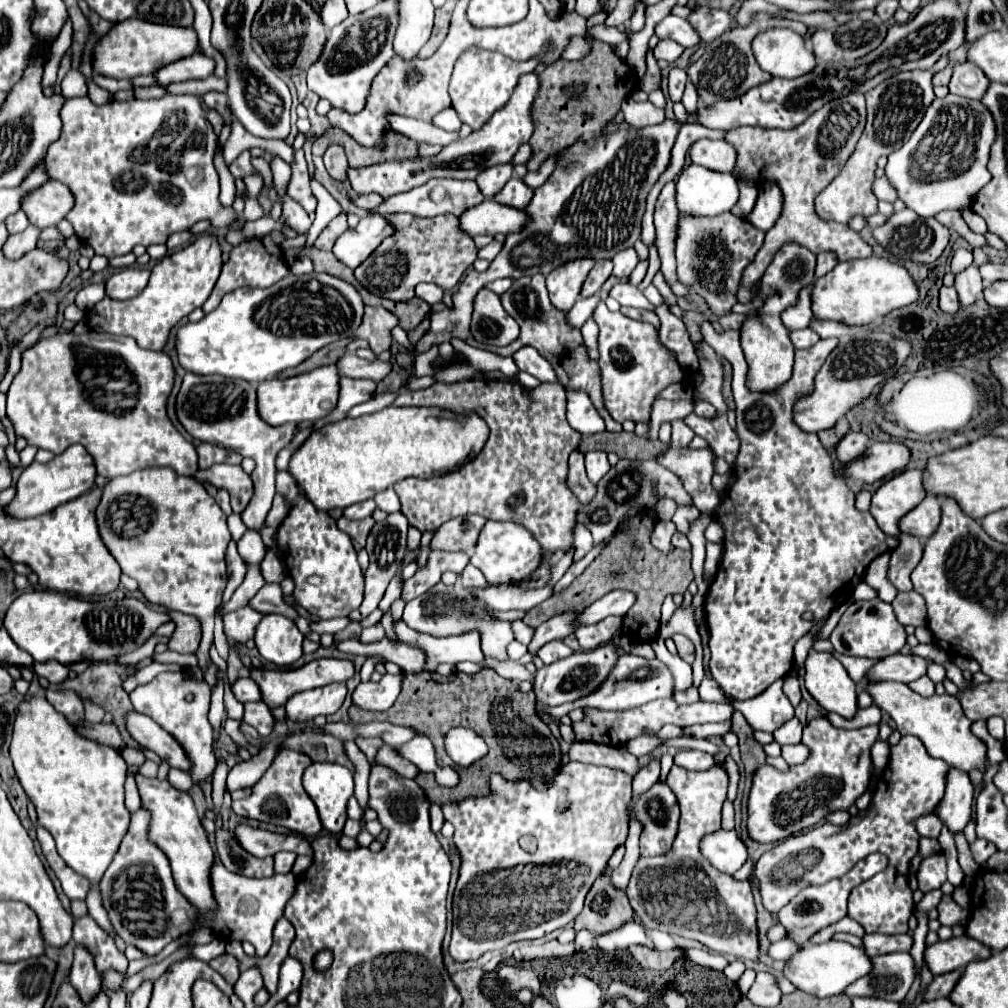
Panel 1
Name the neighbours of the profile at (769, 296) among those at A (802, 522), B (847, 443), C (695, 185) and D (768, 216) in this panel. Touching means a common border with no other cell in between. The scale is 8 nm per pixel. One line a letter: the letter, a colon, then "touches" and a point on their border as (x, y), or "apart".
A: touches (747, 369)
B: apart
C: apart
D: apart

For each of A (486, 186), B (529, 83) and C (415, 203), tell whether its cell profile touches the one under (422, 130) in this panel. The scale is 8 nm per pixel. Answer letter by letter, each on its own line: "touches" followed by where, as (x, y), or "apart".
A: apart
B: touches (451, 141)
C: apart

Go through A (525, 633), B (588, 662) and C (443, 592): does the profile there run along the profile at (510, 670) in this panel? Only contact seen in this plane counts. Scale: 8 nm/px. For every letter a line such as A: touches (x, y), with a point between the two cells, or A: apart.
A: apart
B: touches (534, 681)
C: touches (495, 658)

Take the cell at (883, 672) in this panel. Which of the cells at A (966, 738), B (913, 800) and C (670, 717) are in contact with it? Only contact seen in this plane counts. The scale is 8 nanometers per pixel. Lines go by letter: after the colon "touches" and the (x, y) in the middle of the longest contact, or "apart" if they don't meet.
A: touches (885, 681)
B: apart
C: apart

